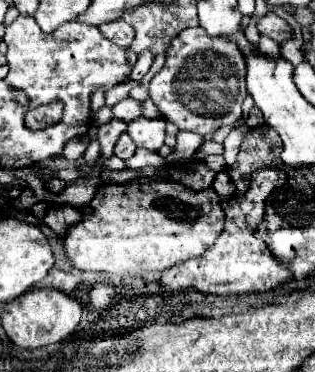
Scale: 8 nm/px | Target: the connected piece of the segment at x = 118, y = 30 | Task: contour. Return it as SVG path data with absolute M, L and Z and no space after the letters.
M122 19L118 21L110 21L106 25L100 25L98 27L102 35L106 35L106 39L110 39L112 43L120 45L120 47L128 47L134 39L134 31L132 27L128 27L128 23L124 23Z

